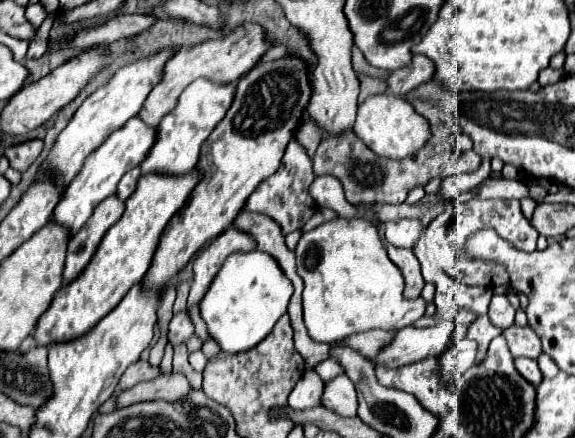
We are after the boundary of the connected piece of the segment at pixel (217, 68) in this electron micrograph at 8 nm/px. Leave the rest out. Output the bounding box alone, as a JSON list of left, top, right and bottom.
[139,23,271,127]

